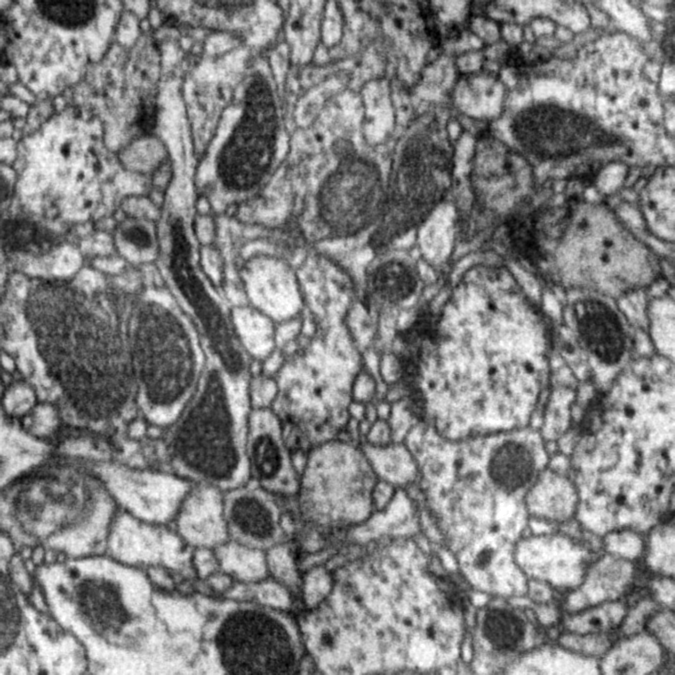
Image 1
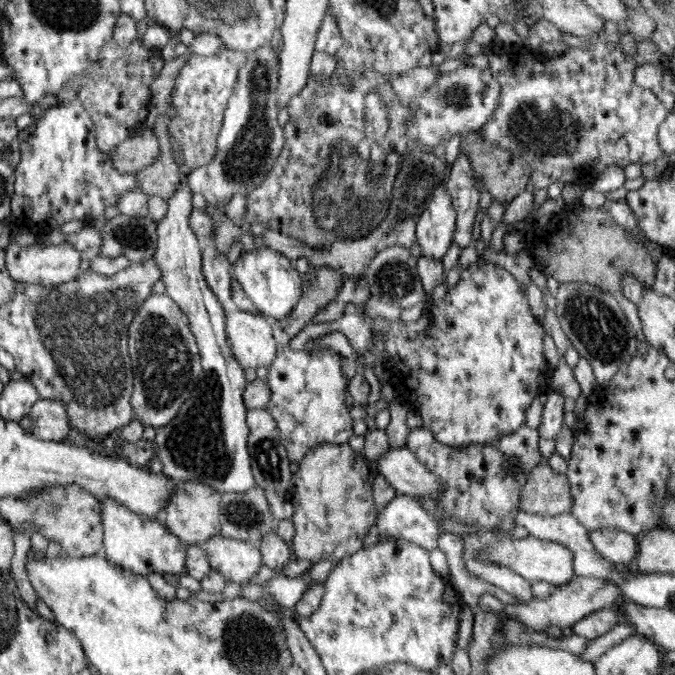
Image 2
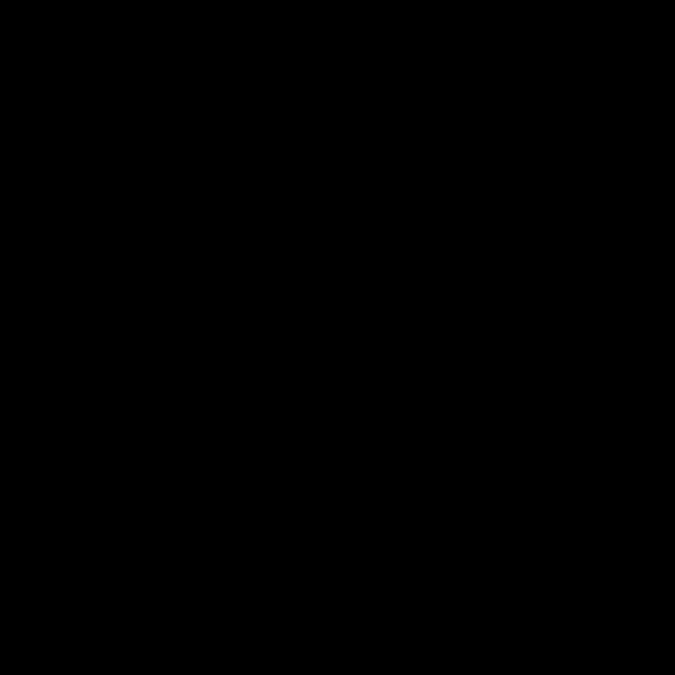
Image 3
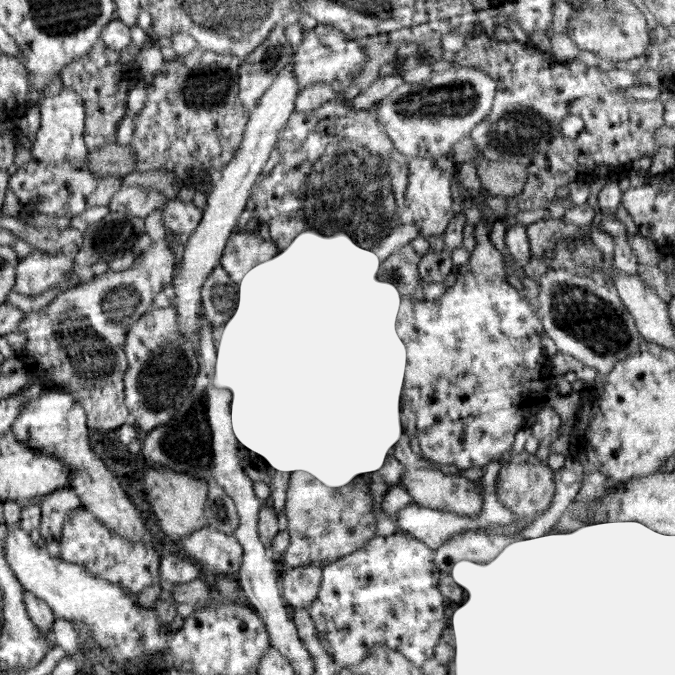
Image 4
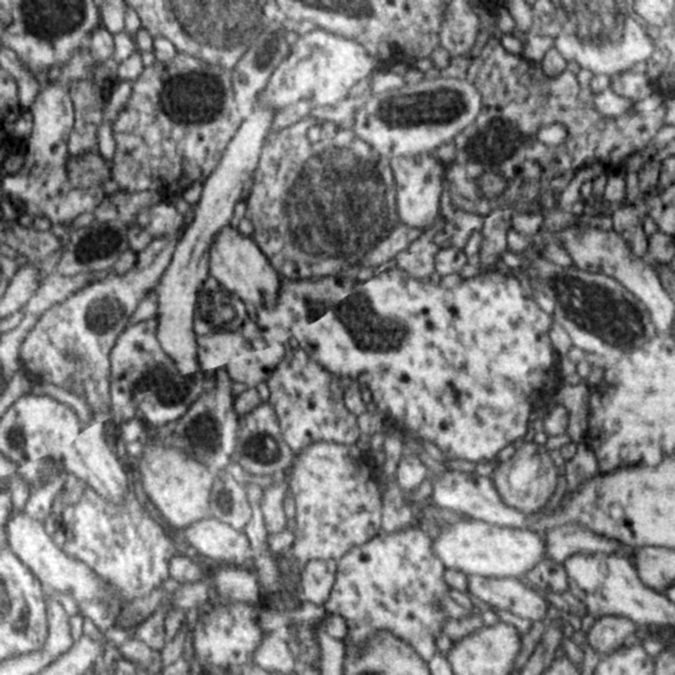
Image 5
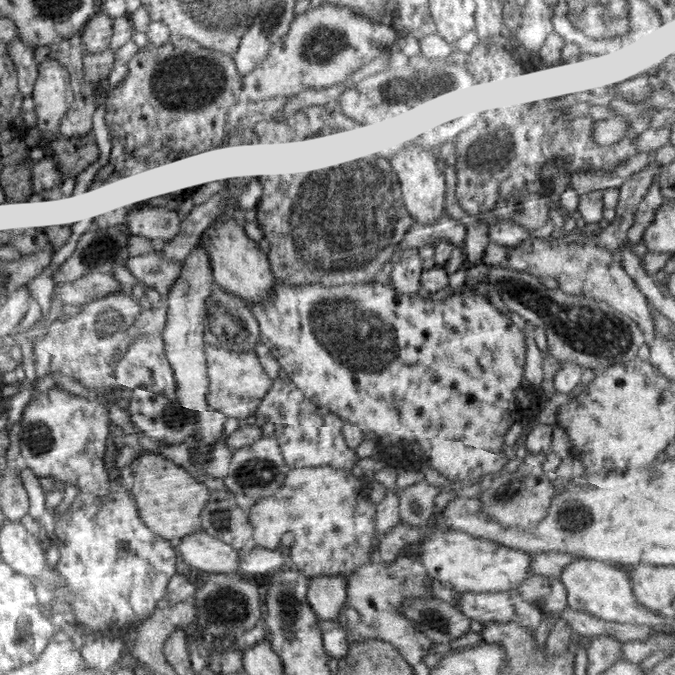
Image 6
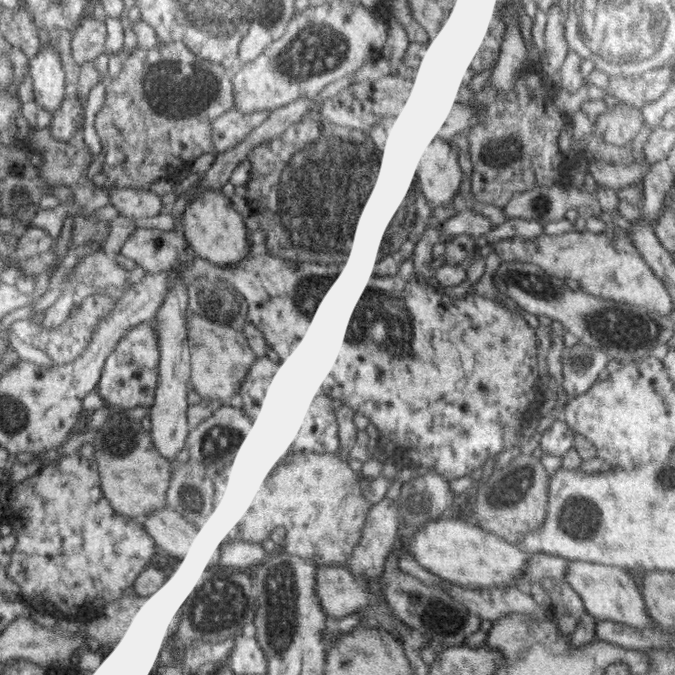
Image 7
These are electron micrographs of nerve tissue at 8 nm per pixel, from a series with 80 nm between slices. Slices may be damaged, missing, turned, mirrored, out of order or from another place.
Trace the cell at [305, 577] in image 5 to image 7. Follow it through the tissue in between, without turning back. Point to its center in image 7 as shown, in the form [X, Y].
[342, 597]

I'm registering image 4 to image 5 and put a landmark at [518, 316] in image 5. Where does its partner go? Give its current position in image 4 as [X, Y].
[507, 322]

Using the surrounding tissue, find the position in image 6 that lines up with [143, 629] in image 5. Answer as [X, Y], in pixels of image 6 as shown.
[142, 642]

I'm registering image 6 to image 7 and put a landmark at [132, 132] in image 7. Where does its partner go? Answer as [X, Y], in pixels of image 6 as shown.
[134, 128]

